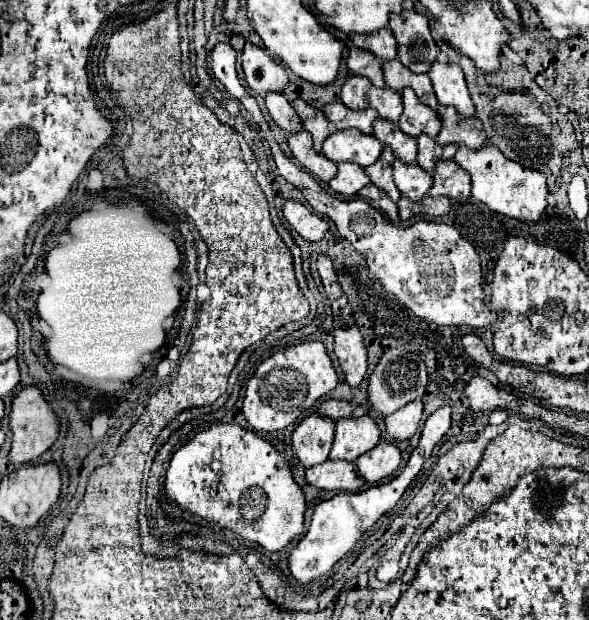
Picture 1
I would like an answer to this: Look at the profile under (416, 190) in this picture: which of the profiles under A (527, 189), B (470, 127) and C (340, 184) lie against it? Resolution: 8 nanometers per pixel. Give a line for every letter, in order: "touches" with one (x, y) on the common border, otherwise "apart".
A: apart
B: apart
C: apart

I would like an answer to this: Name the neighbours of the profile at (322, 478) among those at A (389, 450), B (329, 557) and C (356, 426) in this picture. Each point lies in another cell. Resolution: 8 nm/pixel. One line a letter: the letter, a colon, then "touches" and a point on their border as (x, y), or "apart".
A: touches (358, 472)
B: touches (349, 491)
C: touches (341, 459)

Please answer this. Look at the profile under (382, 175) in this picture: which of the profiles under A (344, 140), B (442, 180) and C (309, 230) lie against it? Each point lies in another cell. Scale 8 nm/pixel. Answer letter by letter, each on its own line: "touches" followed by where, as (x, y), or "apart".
A: touches (376, 160)
B: apart
C: apart

